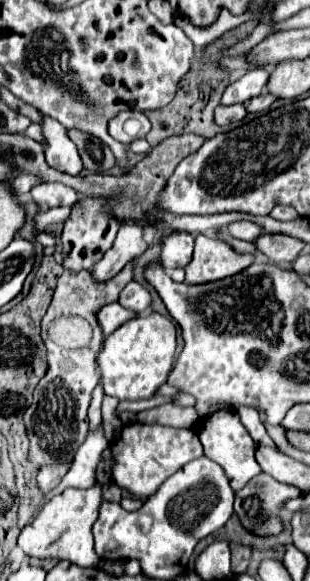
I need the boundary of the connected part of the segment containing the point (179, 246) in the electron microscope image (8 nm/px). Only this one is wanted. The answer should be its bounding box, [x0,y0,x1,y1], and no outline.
[161,232,193,268]

